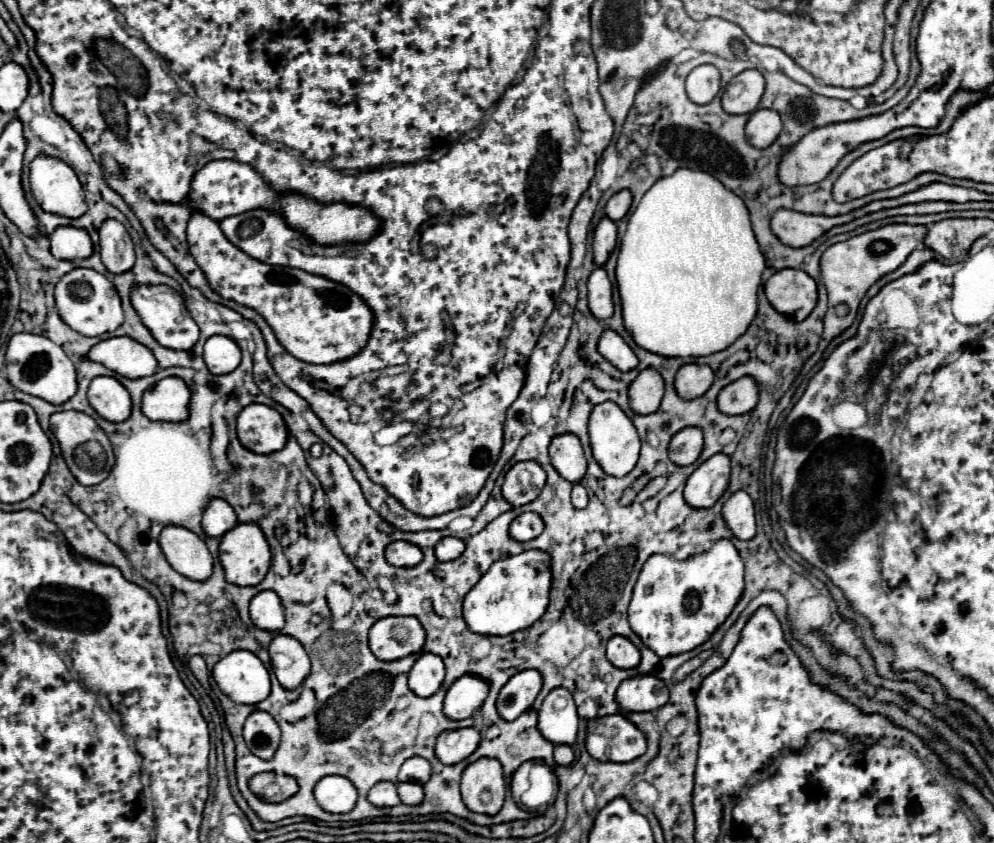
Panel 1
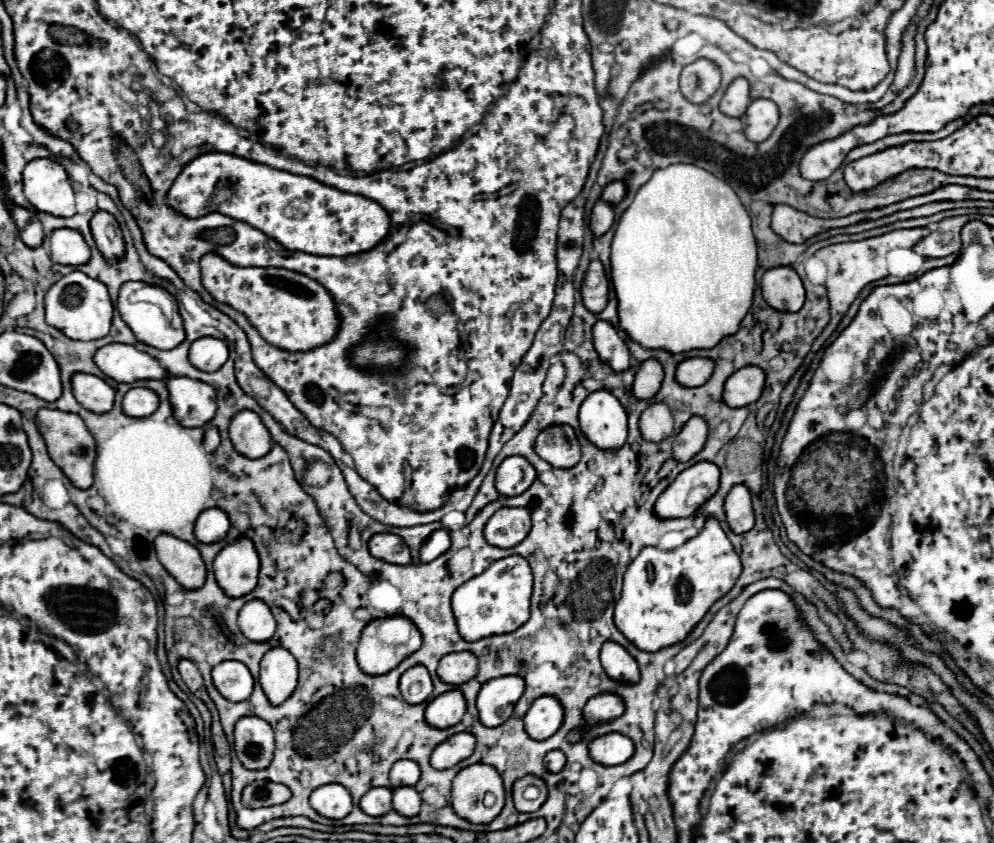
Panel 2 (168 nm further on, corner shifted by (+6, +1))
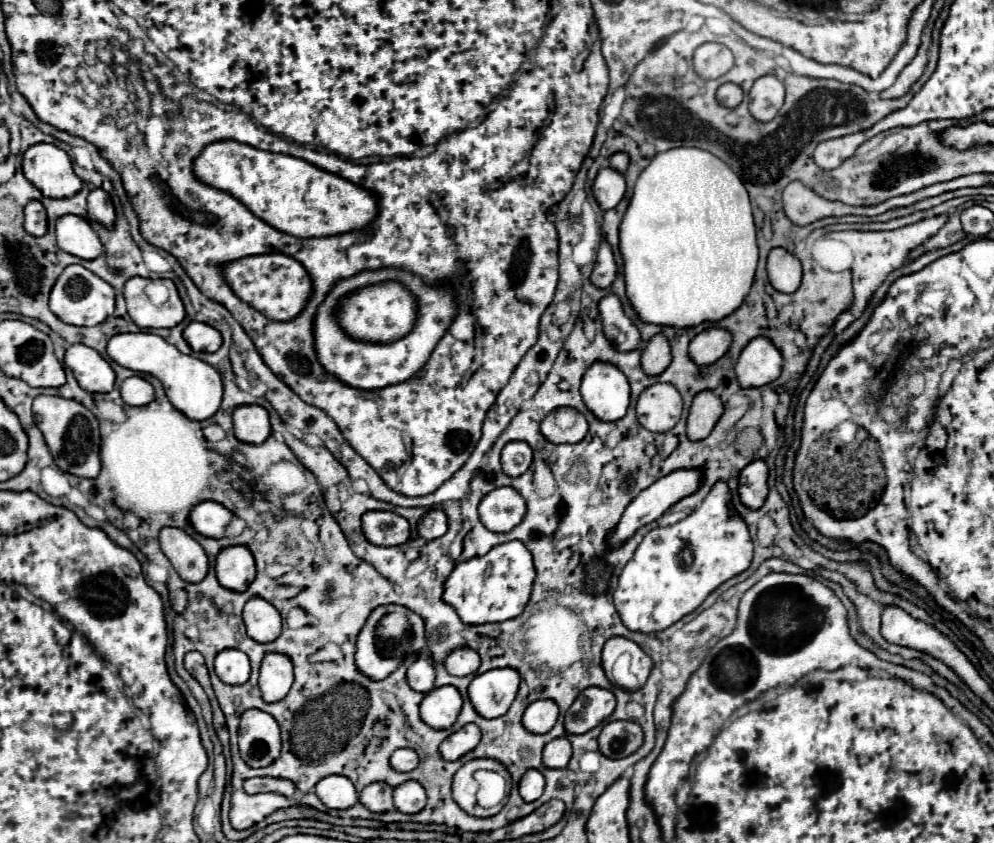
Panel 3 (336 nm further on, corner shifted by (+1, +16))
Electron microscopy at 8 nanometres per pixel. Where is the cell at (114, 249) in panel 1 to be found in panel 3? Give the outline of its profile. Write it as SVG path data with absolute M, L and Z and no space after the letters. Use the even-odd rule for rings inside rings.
M95 188L87 196L87 218L111 228L115 222L115 210L109 194L103 188Z

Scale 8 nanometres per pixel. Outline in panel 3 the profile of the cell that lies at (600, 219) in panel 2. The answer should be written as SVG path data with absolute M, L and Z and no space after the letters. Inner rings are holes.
M603 168L599 170L595 182L593 182L593 194L603 210L615 208L623 194L625 194L625 178L621 172L613 168Z

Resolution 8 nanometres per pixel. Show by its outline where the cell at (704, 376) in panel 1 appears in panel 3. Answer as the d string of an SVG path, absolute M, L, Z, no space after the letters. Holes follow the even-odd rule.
M707 328L703 332L699 332L691 342L689 342L689 356L693 358L693 362L697 362L699 366L707 366L717 362L721 356L725 356L725 352L729 350L731 344L731 336L729 330L725 328Z

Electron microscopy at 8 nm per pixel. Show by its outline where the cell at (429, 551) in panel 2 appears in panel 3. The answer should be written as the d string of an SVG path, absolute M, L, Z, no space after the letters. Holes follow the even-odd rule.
M429 510L421 518L417 532L425 540L435 540L447 532L447 516L443 510Z

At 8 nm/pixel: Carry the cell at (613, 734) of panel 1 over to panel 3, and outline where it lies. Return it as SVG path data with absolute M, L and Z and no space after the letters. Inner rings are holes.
M607 722L599 734L599 752L607 758L625 758L643 744L643 730L637 722Z

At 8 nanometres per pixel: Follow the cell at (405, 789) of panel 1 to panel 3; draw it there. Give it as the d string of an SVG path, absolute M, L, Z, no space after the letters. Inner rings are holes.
M411 780L393 790L393 802L395 802L395 808L403 814L417 814L425 808L427 796L423 786Z

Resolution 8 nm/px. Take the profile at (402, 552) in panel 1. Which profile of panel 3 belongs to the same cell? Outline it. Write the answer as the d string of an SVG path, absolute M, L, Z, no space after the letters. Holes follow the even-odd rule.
M373 510L361 516L363 536L377 546L399 546L409 540L409 522L395 512Z

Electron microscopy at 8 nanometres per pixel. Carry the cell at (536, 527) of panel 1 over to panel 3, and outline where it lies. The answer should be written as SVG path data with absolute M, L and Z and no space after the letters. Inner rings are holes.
M511 486L495 488L479 502L479 518L493 532L513 530L525 516L525 500Z

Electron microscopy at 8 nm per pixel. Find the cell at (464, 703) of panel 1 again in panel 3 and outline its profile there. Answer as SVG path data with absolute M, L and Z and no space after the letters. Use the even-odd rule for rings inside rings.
M453 686L433 688L421 702L421 720L437 730L447 730L455 724L461 710L461 696Z

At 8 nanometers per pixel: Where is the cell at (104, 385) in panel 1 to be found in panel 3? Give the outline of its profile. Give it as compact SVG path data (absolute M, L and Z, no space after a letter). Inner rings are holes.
M71 344L65 352L65 366L87 392L111 392L115 372L101 354L85 344Z

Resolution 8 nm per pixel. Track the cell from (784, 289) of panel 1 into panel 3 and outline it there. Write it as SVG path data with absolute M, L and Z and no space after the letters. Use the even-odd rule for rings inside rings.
M773 248L767 258L767 276L779 292L795 292L801 284L801 262L785 248Z

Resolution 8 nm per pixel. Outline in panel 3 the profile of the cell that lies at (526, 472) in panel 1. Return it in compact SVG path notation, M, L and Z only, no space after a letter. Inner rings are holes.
M509 442L503 448L503 452L501 452L501 466L503 466L503 472L507 476L521 476L525 472L525 460L529 460L529 466L531 466L531 462L533 462L533 450L525 442Z

